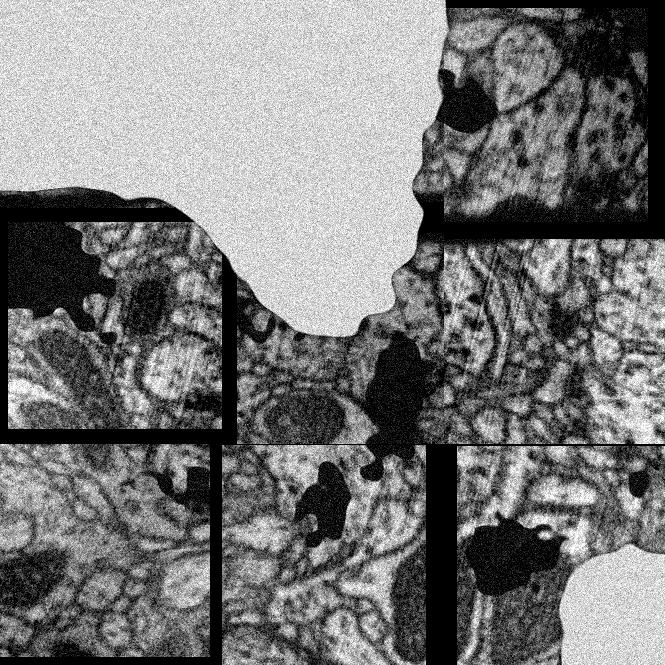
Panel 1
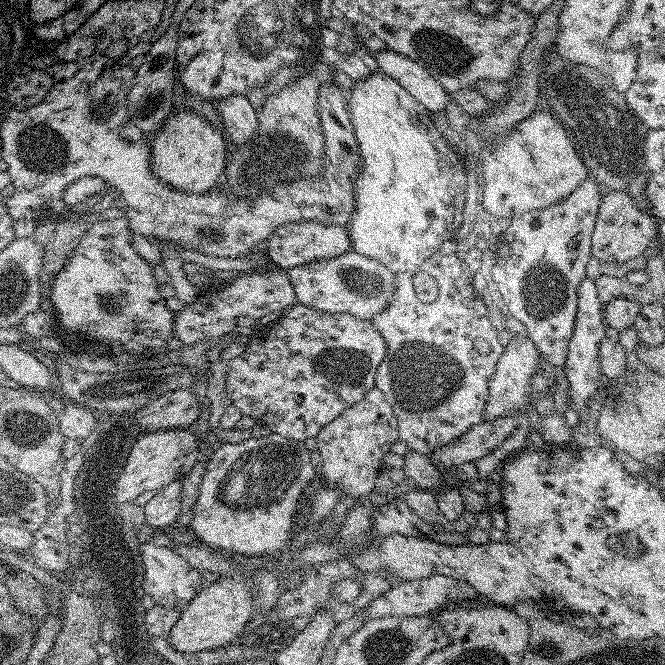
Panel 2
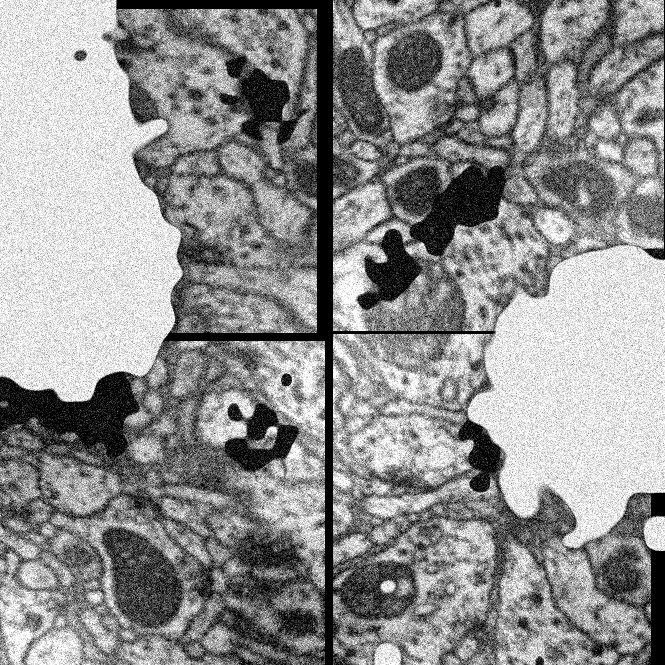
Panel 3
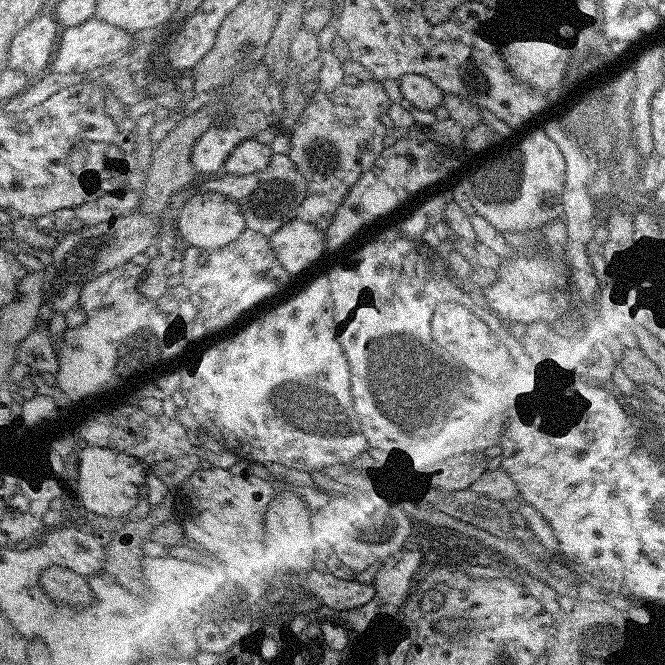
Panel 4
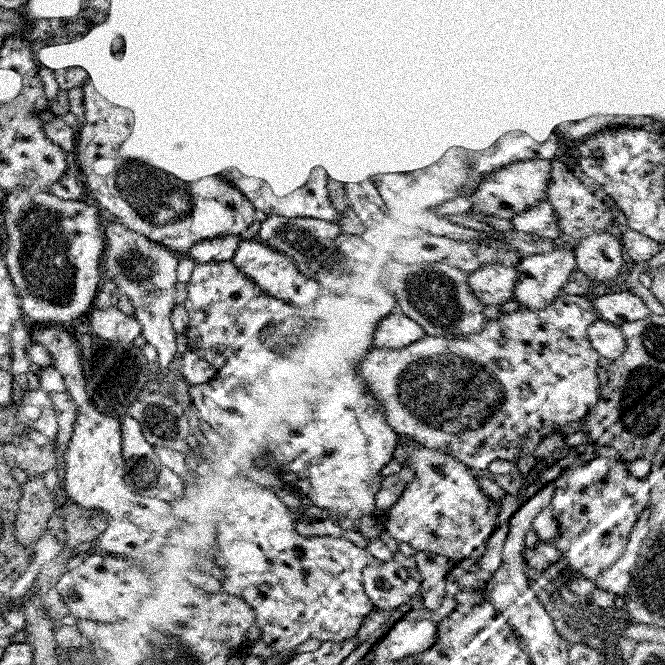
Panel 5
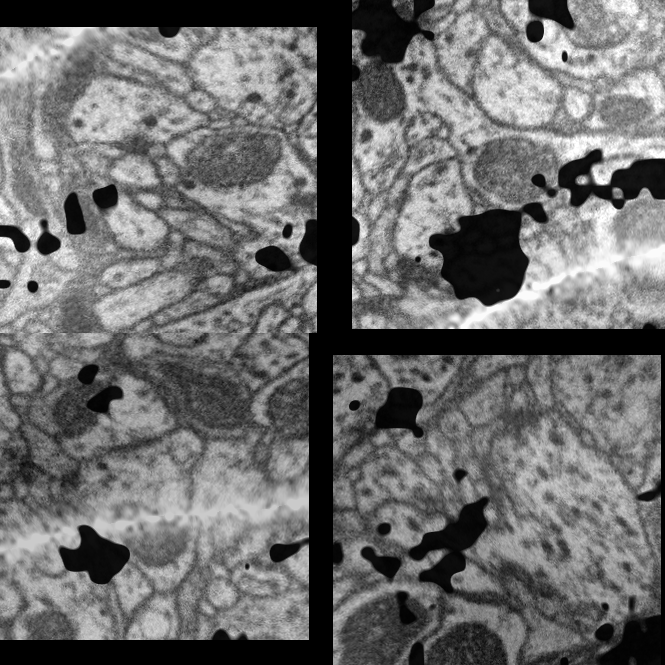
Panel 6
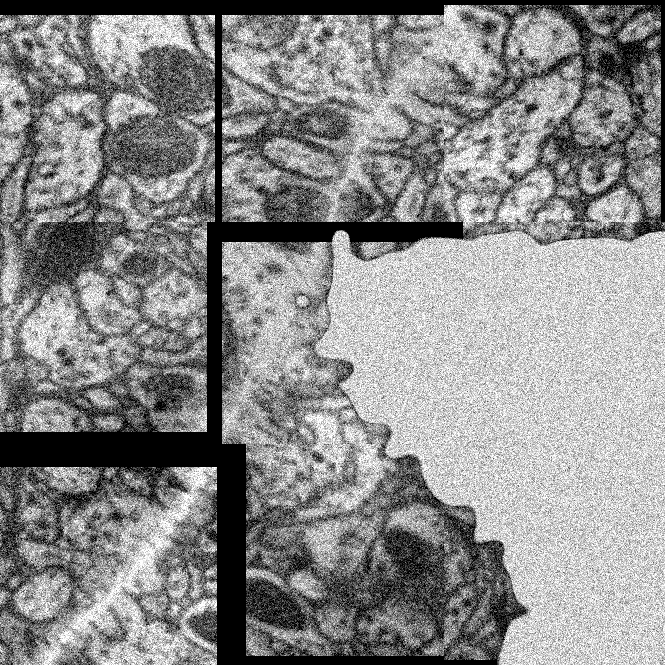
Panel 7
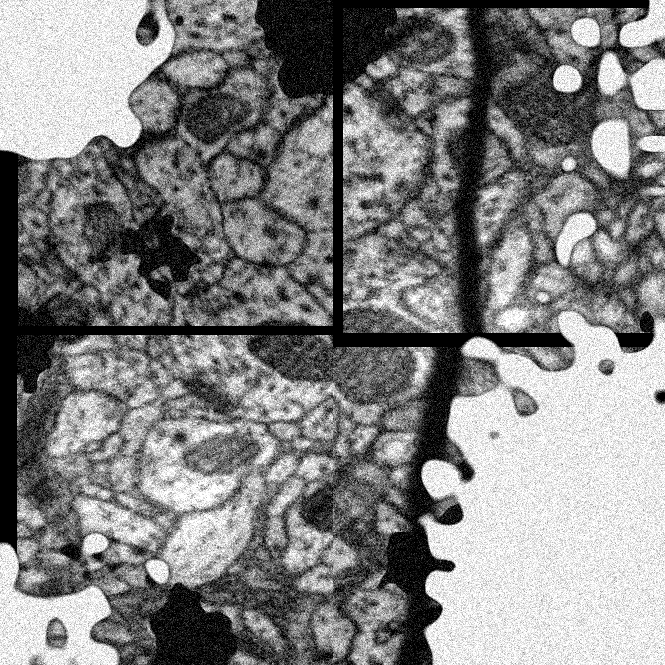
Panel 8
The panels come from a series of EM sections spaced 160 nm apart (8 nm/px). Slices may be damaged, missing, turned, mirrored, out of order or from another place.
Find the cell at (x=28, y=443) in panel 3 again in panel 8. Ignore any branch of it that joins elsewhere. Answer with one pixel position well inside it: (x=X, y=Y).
(x=122, y=537)

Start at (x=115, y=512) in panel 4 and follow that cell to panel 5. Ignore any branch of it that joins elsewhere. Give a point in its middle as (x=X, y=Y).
(x=94, y=469)

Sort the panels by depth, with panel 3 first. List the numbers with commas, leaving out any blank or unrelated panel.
3, 5, 7, 1, 6, 2, 8, 4

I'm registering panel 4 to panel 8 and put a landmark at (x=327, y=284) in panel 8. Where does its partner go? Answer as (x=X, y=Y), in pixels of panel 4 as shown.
(x=364, y=314)

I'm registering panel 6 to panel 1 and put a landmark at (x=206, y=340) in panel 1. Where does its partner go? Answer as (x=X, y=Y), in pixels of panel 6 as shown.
(x=159, y=81)

